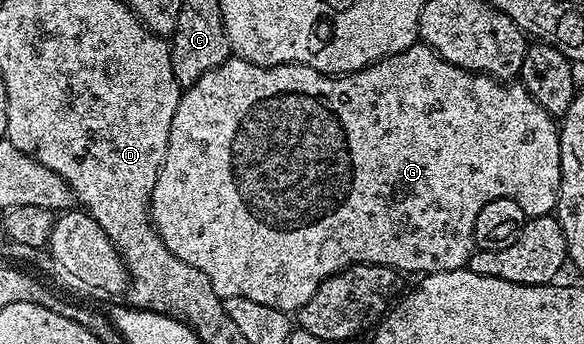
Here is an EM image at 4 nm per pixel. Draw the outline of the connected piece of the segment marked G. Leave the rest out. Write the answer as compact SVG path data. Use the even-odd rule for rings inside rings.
M415 43L409 48L385 57L371 66L366 66L364 70L358 70L356 74L322 74L313 68L302 70L300 66L258 66L249 60L232 56L226 58L220 66L205 72L201 80L197 80L192 86L186 87L180 93L177 112L173 112L173 124L169 128L169 148L165 148L165 160L161 164L161 172L157 176L157 184L153 184L153 196L151 197L151 223L155 226L155 231L161 236L165 248L177 256L177 260L185 260L189 268L197 268L197 272L205 272L209 276L209 284L213 284L213 292L221 299L229 296L245 296L245 300L253 300L256 304L265 304L268 308L277 308L288 312L297 312L305 303L311 299L313 292L317 292L325 279L331 278L337 272L341 272L357 263L373 264L374 266L388 266L390 270L402 272L408 270L414 276L425 274L436 274L437 272L449 272L450 270L461 270L466 267L471 259L471 251L475 249L475 237L473 236L473 224L477 224L477 212L485 208L487 202L492 202L498 198L513 200L521 204L521 208L528 218L540 218L546 214L551 214L557 204L559 195L559 185L561 184L561 148L559 147L559 126L556 119L533 100L533 96L527 94L526 88L521 84L504 84L500 79L491 78L487 74L473 74L470 70L462 70L456 65L451 65L444 58L440 57L435 50L429 49L423 43Z

